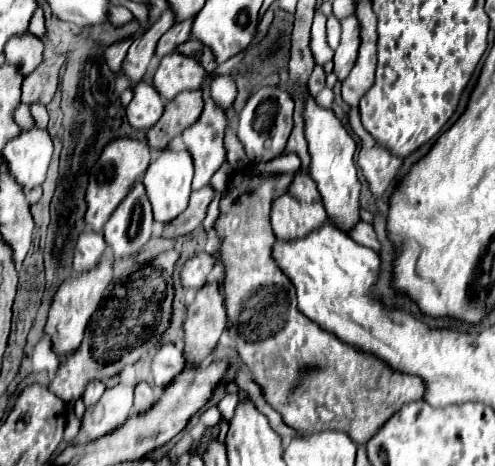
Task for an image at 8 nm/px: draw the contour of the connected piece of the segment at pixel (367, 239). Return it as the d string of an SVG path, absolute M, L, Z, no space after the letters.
M360 221L360 223L350 231L350 235L352 235L352 239L354 239L356 243L360 243L360 245L364 245L364 247L370 247L370 249L374 249L374 251L380 251L380 249L382 249L382 245L380 245L380 241L378 241L372 225L368 225L368 223L364 223L364 221Z

